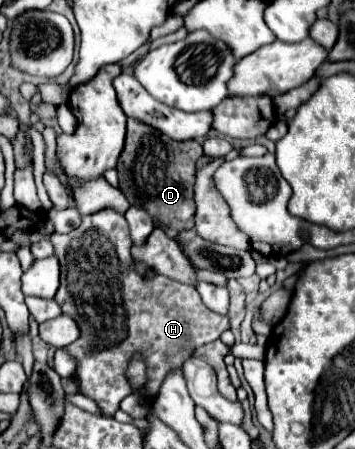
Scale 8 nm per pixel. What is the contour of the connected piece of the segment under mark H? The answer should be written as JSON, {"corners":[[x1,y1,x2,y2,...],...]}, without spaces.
{"corners":[[105,209,103,213,95,213,95,215,91,215,91,217,83,217,83,223,81,223,75,231,71,231,71,233,67,233,67,235,57,235,57,233,53,233,53,235,51,235,51,243,53,243,55,253,57,253,57,257,59,257,59,263,61,263,61,287,59,287,57,295,55,295,55,301,61,305,63,315,69,315,71,319,75,319,75,323,77,323,77,327,79,327,79,339,77,339,75,343,71,343,69,347,65,347,65,349,67,349,69,355,75,357,75,361,77,361,77,373,79,373,79,379,81,379,81,389,87,391,87,397,95,399,97,405,99,405,107,415,115,415,115,411,119,409,119,403,121,403,127,395,133,395,133,393,135,393,135,389,131,389,131,387,133,387,131,381,127,379,127,369,129,369,129,363,131,363,133,353,141,353,141,355,143,355,143,363,145,363,145,367,147,367,147,383,141,387,141,393,147,395,147,397,153,397,153,395,157,395,157,391,159,391,161,383,165,381,165,377,167,377,171,371,179,369,189,358,194,348,201,347,201,345,205,345,205,343,209,343,209,341,219,339,219,335,221,335,225,329,229,329,229,319,211,313,211,311,201,303,201,297,199,297,199,293,197,293,195,287,183,285,183,283,179,283,179,281,171,281,169,277,163,277,163,275,157,275,155,279,143,279,143,277,139,277,139,275,135,273,135,269,133,269,133,257,131,257,131,253,129,253,129,249,131,249,131,239,129,239,127,221,125,221,123,215,119,215,119,213,111,211,111,209]]}

